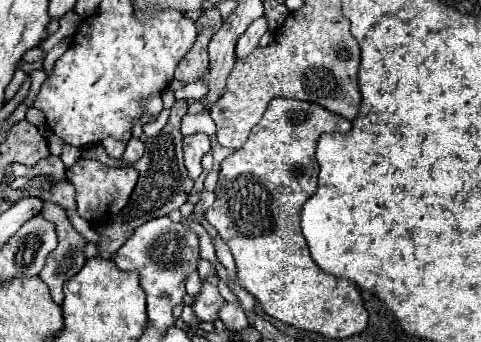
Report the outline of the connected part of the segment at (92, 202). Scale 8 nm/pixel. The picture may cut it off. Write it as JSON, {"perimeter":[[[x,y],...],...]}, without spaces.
{"perimeter":[[[78,159],[72,167],[66,171],[66,179],[76,189],[76,211],[80,217],[84,217],[90,223],[108,221],[114,215],[120,213],[120,209],[128,203],[130,193],[136,185],[138,171],[132,165],[126,167],[108,167],[94,159]]]}

